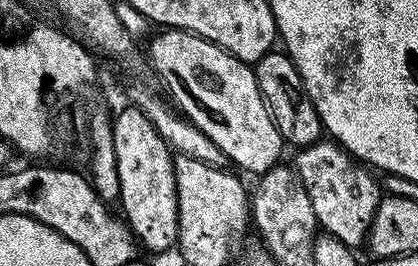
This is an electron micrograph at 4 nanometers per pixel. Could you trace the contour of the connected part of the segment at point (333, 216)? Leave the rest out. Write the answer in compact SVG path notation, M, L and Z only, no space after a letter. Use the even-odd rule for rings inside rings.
M321 139L313 145L305 145L297 153L300 154L296 157L294 172L302 179L306 195L310 195L317 226L328 235L367 234L382 196L377 178L375 181L371 177L373 174L363 164L353 160L331 139Z

